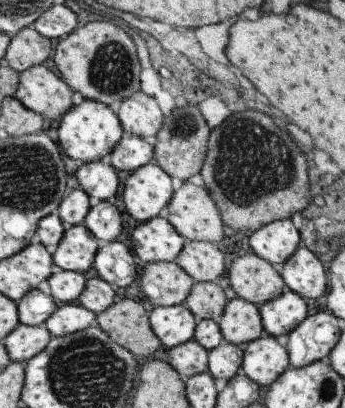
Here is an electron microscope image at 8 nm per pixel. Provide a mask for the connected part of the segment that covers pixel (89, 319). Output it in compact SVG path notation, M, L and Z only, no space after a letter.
M59 304L59 308L46 320L45 326L53 337L62 337L82 331L95 324L96 314L80 304Z

